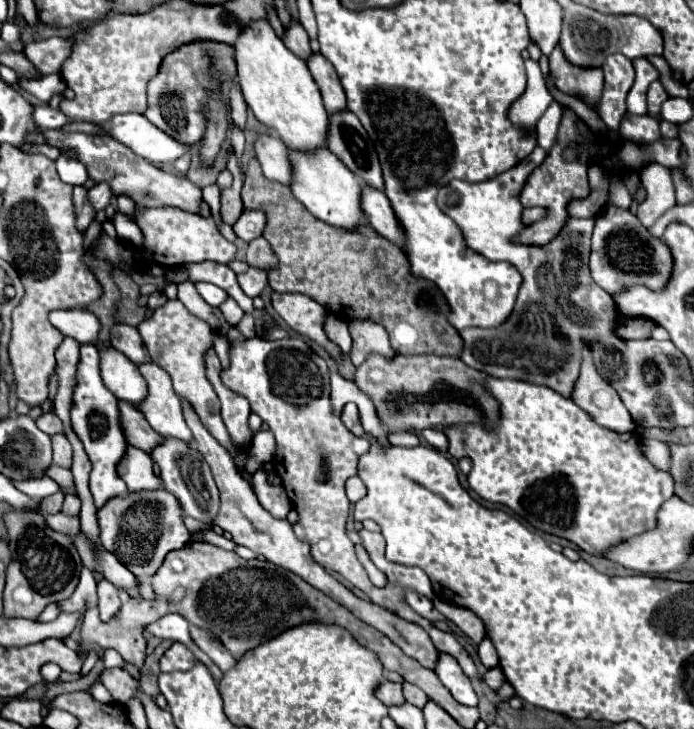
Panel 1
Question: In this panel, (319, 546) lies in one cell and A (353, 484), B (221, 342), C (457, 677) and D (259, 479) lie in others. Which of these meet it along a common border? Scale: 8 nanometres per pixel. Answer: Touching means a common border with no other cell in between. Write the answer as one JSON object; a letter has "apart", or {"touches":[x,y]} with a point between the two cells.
{"A":{"touches":[345,489]},"B":{"touches":[228,356]},"C":{"touches":[457,662]},"D":{"touches":[288,496]}}

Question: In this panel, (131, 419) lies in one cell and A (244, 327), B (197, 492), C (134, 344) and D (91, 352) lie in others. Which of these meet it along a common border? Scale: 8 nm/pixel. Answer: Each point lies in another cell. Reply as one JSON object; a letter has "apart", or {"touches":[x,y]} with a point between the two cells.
{"A":"apart","B":{"touches":[156,445]},"C":"apart","D":{"touches":[121,423]}}

